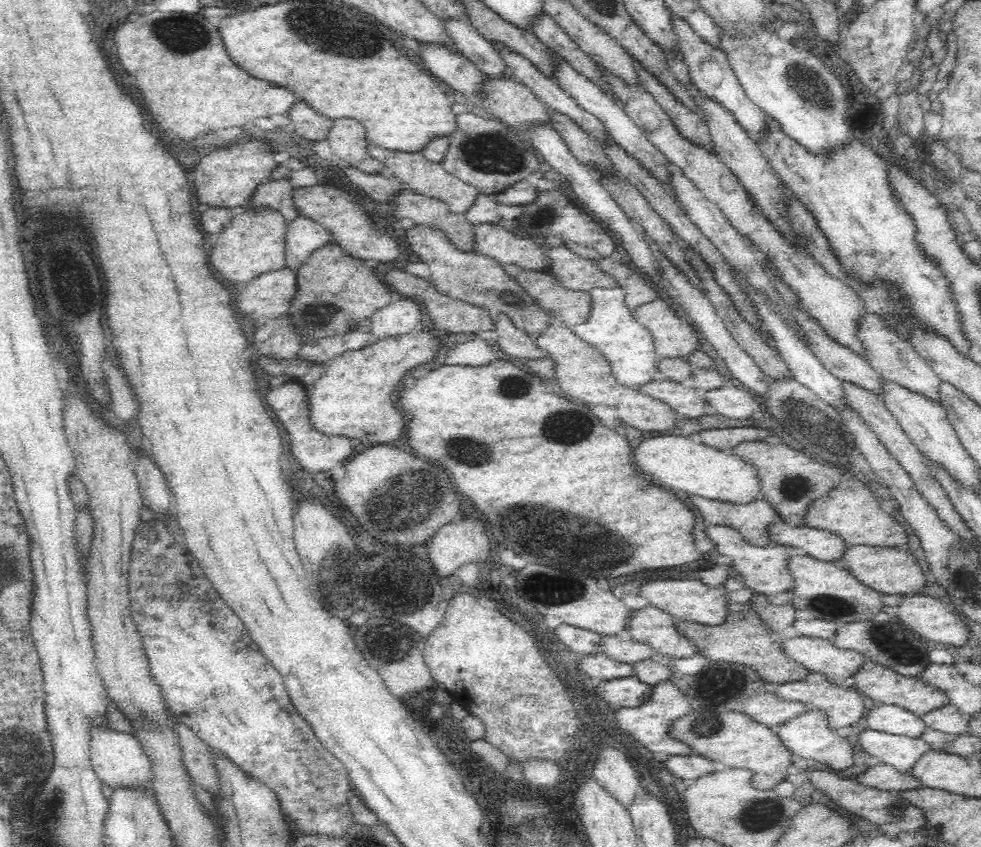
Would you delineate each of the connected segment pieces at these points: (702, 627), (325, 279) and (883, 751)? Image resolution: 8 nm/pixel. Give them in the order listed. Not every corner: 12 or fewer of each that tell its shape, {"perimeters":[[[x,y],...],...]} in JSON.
{"perimeters":[[[756,594],[726,624],[678,621],[709,660],[750,664],[768,682],[808,678],[780,633],[795,604]],[[336,242],[299,267],[289,311],[326,361],[377,336],[393,288]],[[866,728],[858,736],[871,759],[900,772],[932,747],[922,737]]]}

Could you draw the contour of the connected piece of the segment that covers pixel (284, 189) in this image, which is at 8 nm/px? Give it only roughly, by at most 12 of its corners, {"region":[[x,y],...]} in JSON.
{"region":[[294,178],[265,181],[250,206],[272,205],[290,222],[300,216]]}

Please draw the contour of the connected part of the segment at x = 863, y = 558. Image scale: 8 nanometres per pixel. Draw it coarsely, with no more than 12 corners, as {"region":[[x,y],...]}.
{"region":[[856,545],[838,563],[883,594],[926,586],[906,547]]}

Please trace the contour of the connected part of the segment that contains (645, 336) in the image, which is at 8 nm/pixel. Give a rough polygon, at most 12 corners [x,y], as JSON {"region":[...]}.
{"region":[[622,286],[594,288],[592,315],[570,327],[598,345],[620,383],[667,379],[652,331]]}

